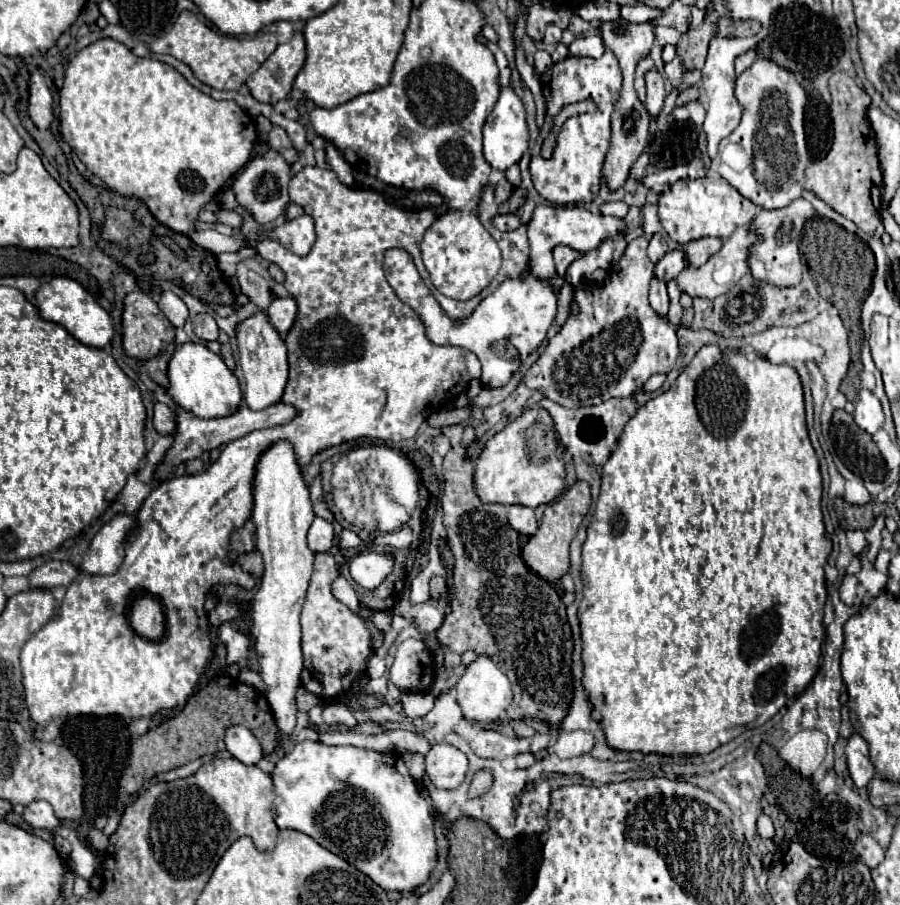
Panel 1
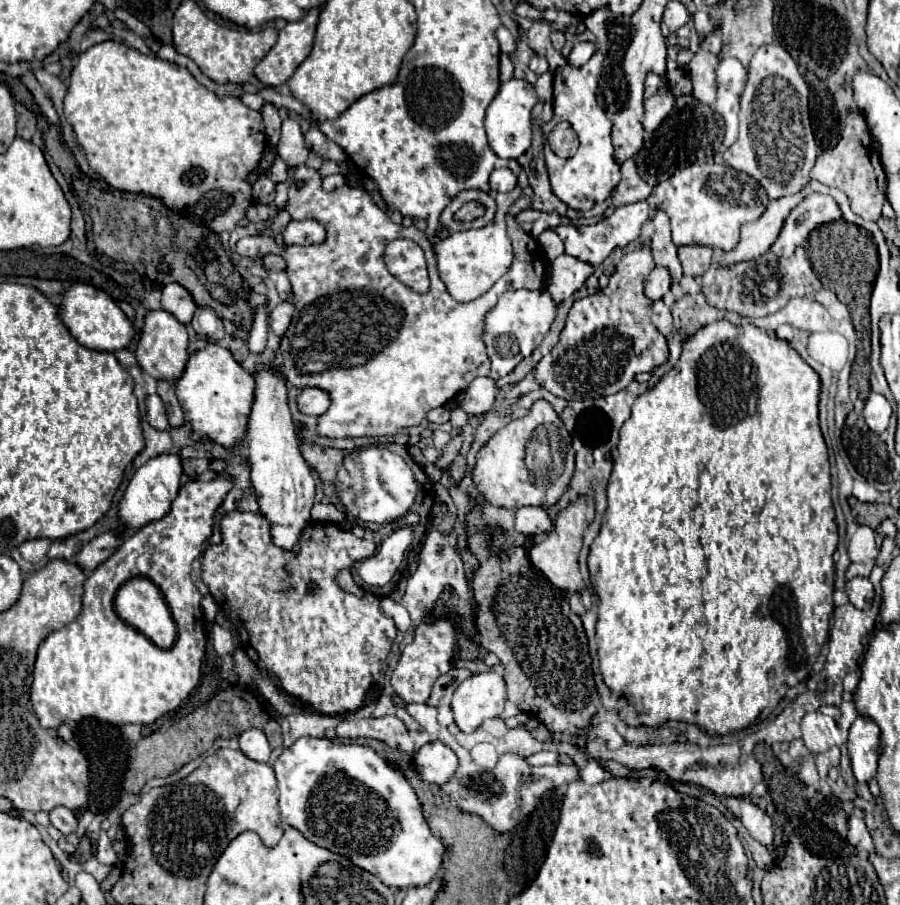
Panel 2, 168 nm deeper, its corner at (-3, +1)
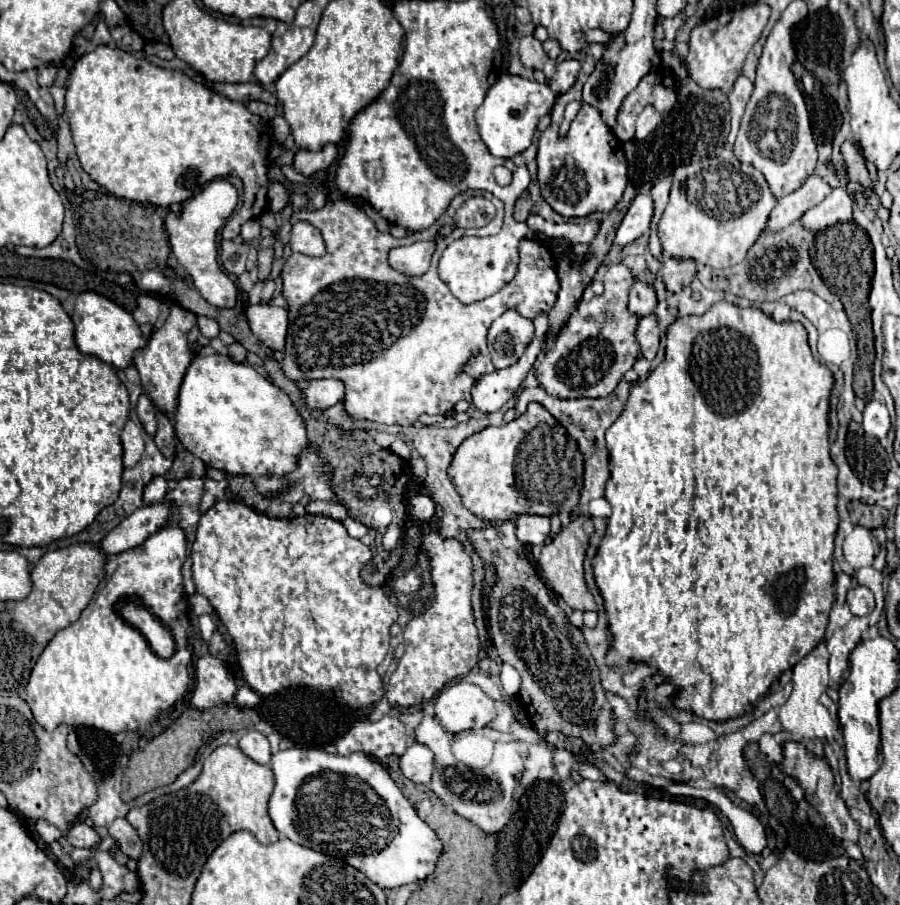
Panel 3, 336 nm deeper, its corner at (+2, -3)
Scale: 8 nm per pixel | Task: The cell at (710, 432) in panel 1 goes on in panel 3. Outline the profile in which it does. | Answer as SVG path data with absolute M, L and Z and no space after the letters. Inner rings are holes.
M720 302L706 314L678 318L668 328L664 362L650 372L646 382L632 386L624 412L606 432L610 452L606 500L612 506L612 516L608 518L606 534L598 546L598 556L592 560L594 580L604 598L608 632L612 634L606 664L620 668L630 662L644 662L656 668L664 680L676 688L672 696L674 708L692 710L692 714L714 722L746 716L756 708L756 702L768 694L770 686L808 656L824 638L828 614L834 604L832 560L834 536L838 530L838 470L828 454L828 398L832 384L830 370L814 360L806 330L800 324L774 322L758 308L736 308L728 302Z

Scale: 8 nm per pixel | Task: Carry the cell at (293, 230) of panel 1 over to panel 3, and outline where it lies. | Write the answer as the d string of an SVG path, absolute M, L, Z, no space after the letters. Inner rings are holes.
M298 222L292 226L290 248L292 248L292 252L300 252L306 256L324 256L324 252L326 252L320 230L308 222Z

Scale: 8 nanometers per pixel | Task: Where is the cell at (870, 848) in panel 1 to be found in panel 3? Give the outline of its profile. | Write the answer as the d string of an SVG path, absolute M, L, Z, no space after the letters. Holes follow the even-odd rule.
M788 742L788 744L784 744L784 760L782 760L780 770L798 780L798 784L806 790L806 800L822 814L826 826L832 830L832 834L836 838L840 838L844 842L852 842L852 844L858 842L858 824L852 820L844 800L834 792L834 788L832 788L832 782L834 782L832 772L820 758L808 754L800 742Z

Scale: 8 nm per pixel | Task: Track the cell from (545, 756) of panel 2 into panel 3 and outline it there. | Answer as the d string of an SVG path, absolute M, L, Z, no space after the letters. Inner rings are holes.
M556 750L554 752L554 766L556 766L556 770L558 770L558 774L562 778L568 778L570 770L574 766L574 756L570 752L566 752L566 750Z

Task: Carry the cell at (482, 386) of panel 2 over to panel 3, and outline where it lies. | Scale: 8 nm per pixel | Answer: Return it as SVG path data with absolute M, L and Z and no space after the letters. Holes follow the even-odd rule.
M540 312L534 318L534 326L536 326L536 336L534 336L532 344L526 348L524 356L514 366L504 368L504 370L494 370L492 374L486 374L474 382L472 404L482 414L490 414L490 412L500 410L514 396L514 392L522 384L526 372L532 368L532 364L534 364L534 360L546 340L548 314Z

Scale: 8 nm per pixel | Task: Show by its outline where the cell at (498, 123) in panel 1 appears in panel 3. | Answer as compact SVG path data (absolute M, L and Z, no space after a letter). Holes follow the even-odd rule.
M502 74L498 82L488 90L484 104L476 110L476 124L490 154L498 158L512 158L524 152L532 142L538 120L550 114L554 100L556 100L556 94L546 82L540 84L536 80Z

